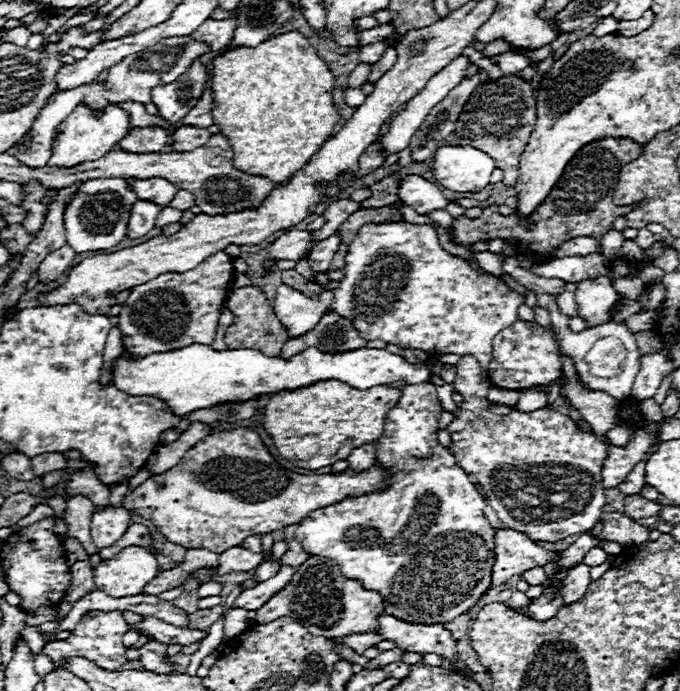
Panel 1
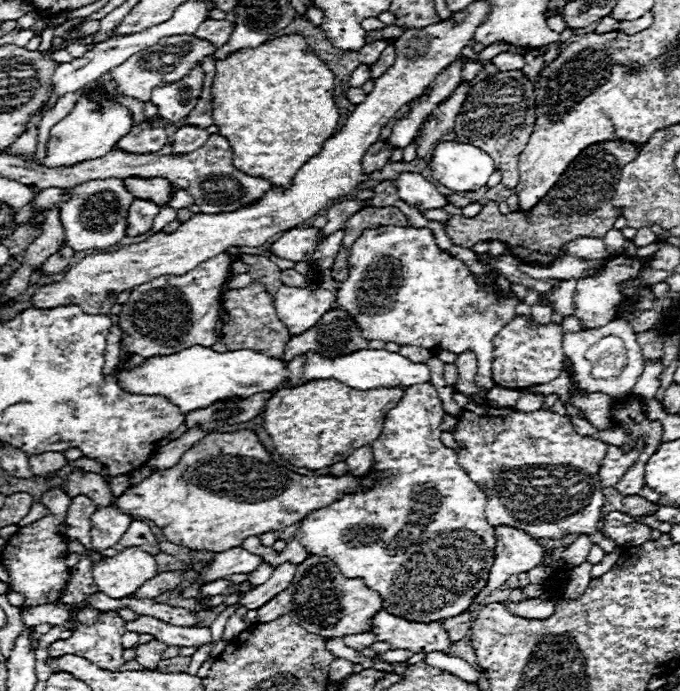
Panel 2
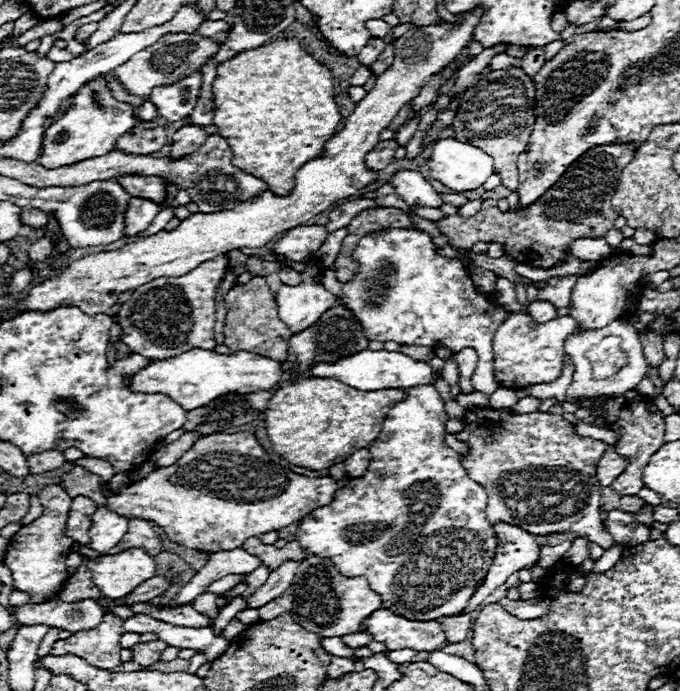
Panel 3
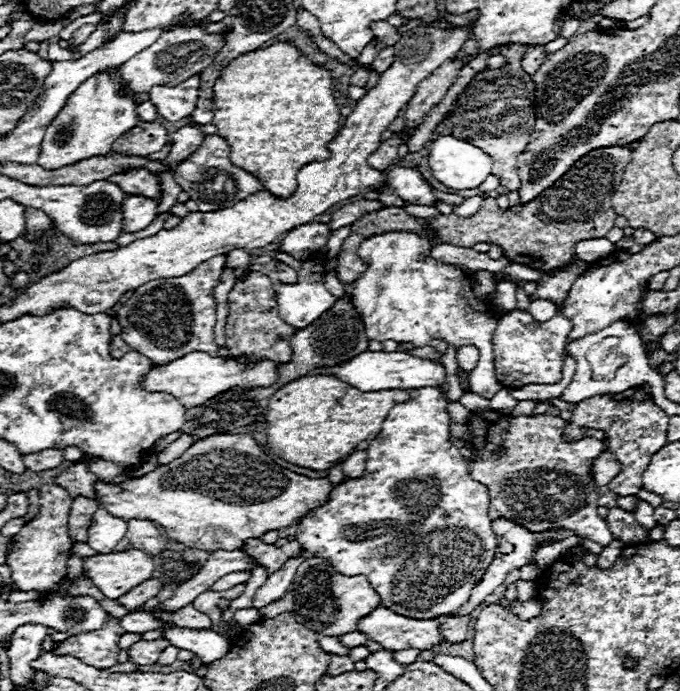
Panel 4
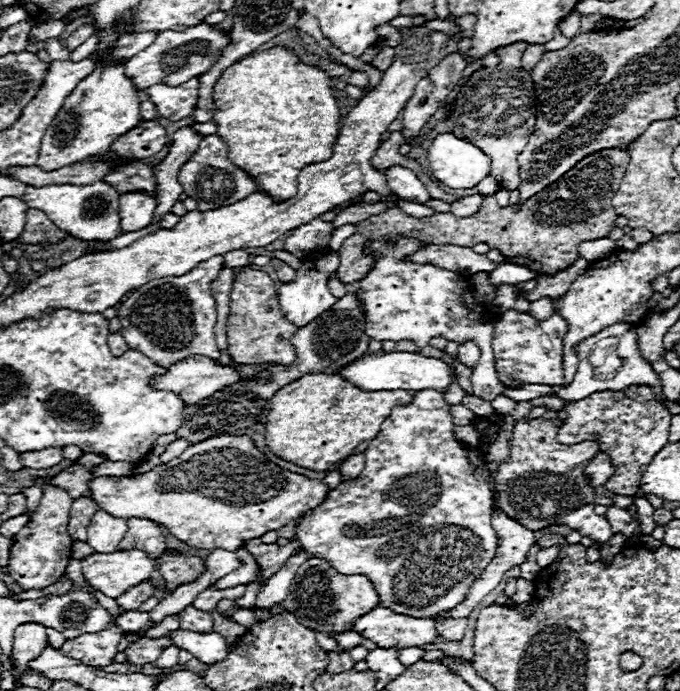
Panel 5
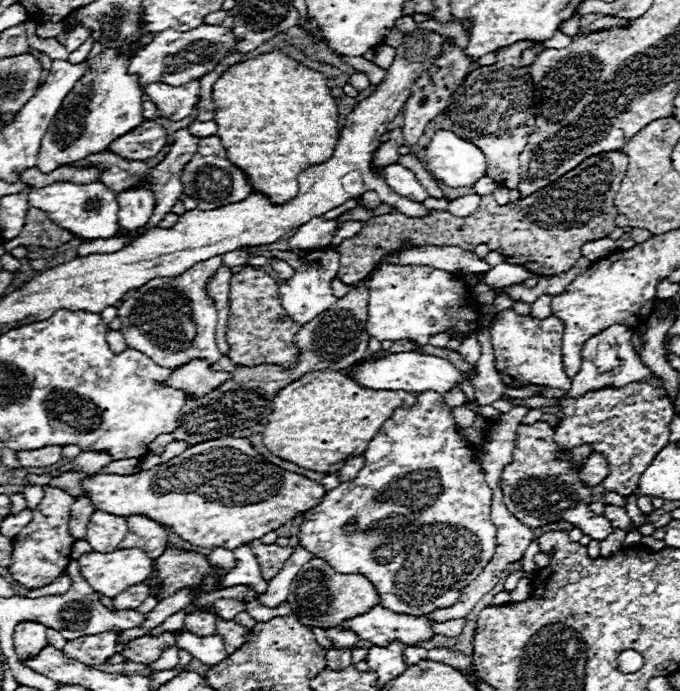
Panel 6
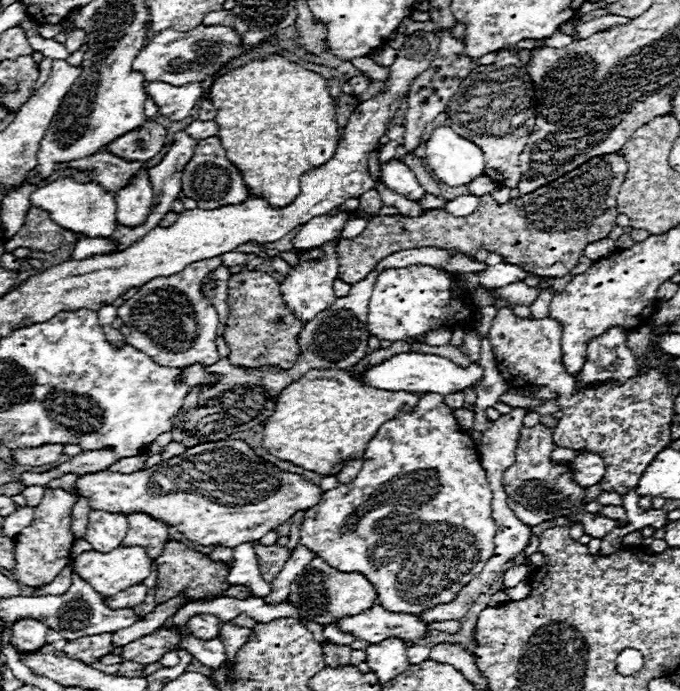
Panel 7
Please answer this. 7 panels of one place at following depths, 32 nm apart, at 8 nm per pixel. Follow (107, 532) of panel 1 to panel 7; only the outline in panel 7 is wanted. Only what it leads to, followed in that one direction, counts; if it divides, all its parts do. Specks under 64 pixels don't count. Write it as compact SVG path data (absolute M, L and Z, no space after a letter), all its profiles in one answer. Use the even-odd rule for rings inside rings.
M92 510L88 518L86 540L96 552L110 552L118 548L128 532L128 520L124 514L112 514L104 510Z

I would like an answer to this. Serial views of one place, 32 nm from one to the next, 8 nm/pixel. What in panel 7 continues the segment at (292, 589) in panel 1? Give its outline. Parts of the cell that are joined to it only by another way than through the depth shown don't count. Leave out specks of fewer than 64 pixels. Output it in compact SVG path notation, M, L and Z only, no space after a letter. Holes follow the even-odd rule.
M314 558L304 570L302 576L292 584L288 600L292 606L298 608L300 616L306 622L318 622L320 626L336 624L344 616L356 616L358 612L366 612L378 602L378 594L374 586L368 582L364 574L358 572L338 572L336 568L328 566L322 558Z

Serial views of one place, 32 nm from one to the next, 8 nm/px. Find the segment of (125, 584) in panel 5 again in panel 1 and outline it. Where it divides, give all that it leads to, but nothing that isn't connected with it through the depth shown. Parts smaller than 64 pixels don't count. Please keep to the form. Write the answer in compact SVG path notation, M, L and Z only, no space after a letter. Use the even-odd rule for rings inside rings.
M128 546L94 568L94 584L106 594L122 598L140 594L158 574L158 562L152 552L142 546Z

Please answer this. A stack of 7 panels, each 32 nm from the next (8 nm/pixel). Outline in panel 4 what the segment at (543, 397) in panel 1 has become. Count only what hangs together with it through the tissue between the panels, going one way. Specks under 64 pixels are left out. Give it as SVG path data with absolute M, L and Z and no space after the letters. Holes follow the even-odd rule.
M520 400L514 408L512 408L512 416L524 416L524 414L532 414L534 408L538 406L538 402L534 400Z

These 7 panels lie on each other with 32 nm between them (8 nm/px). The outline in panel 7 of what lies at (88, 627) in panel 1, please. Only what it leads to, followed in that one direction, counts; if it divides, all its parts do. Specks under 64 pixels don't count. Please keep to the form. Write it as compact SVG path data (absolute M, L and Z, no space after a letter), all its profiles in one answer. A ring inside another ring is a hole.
M112 634L84 636L82 640L68 642L62 652L66 652L66 656L74 656L76 660L82 660L86 664L100 662L100 658L112 654Z

